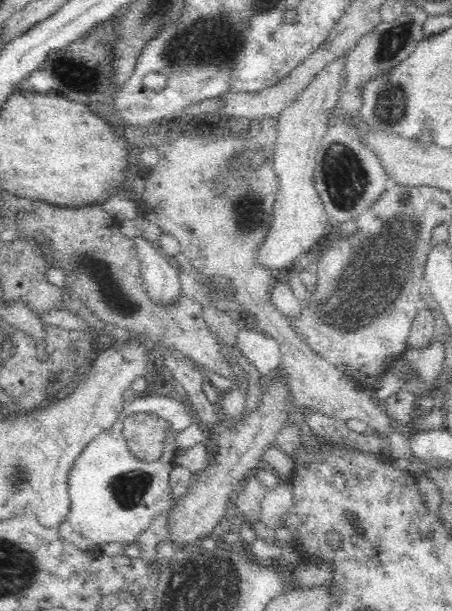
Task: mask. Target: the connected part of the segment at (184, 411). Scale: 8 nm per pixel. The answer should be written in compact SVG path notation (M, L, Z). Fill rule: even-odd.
M157 393L140 394L131 397L121 410L118 420L90 442L80 457L74 462L68 474L70 493L70 514L67 522L95 544L134 544L140 534L152 524L152 520L162 512L168 512L172 504L170 473L176 466L177 444L175 436L192 424L193 409L187 400L181 402ZM153 412L170 423L170 430L164 440L163 454L159 460L146 462L138 460L126 448L123 435L124 421L132 414Z

